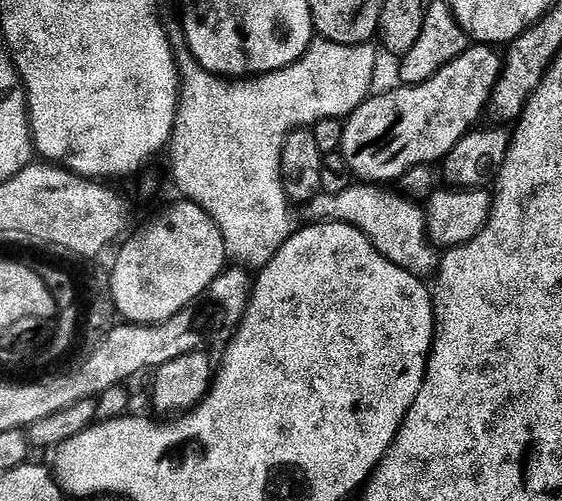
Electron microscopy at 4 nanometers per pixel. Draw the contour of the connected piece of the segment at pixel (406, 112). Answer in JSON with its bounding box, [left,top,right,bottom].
[347,46,502,186]

